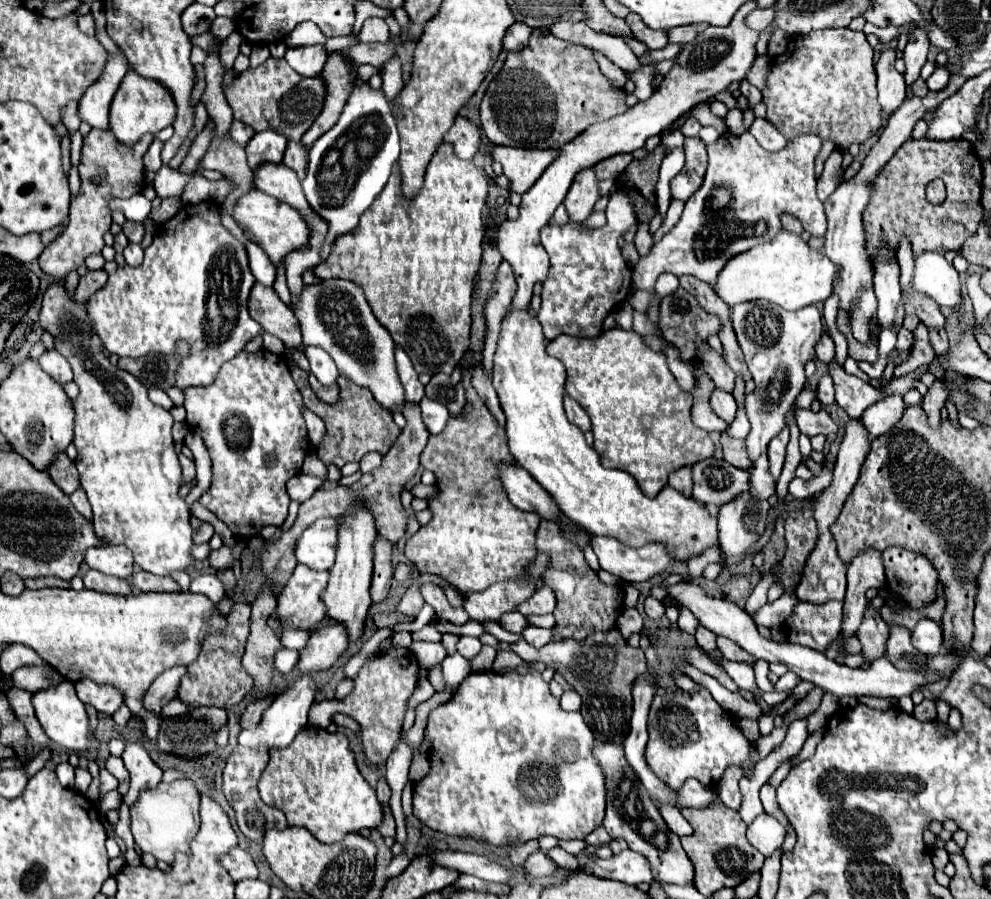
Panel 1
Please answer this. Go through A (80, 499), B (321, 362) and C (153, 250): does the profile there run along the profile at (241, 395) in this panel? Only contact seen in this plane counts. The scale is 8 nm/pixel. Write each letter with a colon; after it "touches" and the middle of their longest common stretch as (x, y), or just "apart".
A: apart
B: apart
C: touches (217, 372)

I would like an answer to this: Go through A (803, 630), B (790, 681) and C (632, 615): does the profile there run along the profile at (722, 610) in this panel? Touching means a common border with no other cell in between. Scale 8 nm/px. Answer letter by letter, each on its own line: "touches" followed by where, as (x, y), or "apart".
A: touches (806, 646)
B: touches (795, 674)
C: apart

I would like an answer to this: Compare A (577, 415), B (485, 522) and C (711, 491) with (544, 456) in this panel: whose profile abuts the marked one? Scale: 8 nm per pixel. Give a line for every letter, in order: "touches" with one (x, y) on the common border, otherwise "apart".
A: touches (568, 417)
B: touches (507, 442)
C: touches (698, 501)

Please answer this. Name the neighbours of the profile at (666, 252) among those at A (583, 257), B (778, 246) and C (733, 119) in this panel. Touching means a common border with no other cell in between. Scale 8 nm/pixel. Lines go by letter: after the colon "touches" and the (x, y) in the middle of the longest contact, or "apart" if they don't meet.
A: touches (630, 278)
B: touches (741, 253)
C: touches (736, 135)

